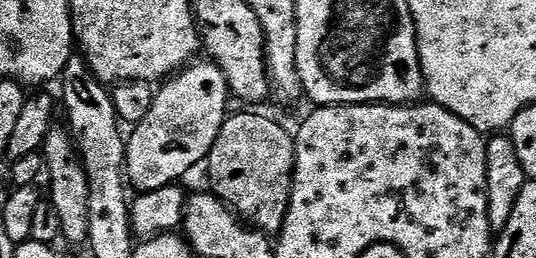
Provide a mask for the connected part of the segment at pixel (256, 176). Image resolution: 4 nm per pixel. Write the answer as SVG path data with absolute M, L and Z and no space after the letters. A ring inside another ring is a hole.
M257 110L245 111L249 112L237 112L234 116L232 113L226 119L225 125L219 130L219 138L215 138L215 146L211 146L207 157L209 180L213 183L211 191L238 213L244 223L256 228L258 232L277 234L285 225L293 193L293 171L297 161L295 136L279 121L269 116L260 116Z

